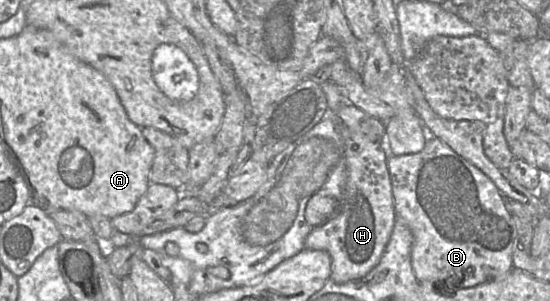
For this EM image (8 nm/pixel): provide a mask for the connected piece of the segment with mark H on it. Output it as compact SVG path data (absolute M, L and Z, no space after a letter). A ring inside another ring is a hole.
M340 122L346 153L347 177L340 209L315 228L305 240L305 248L326 251L331 257L330 278L345 283L367 275L380 261L392 234L397 214L392 195L388 158L380 142L348 130Z

